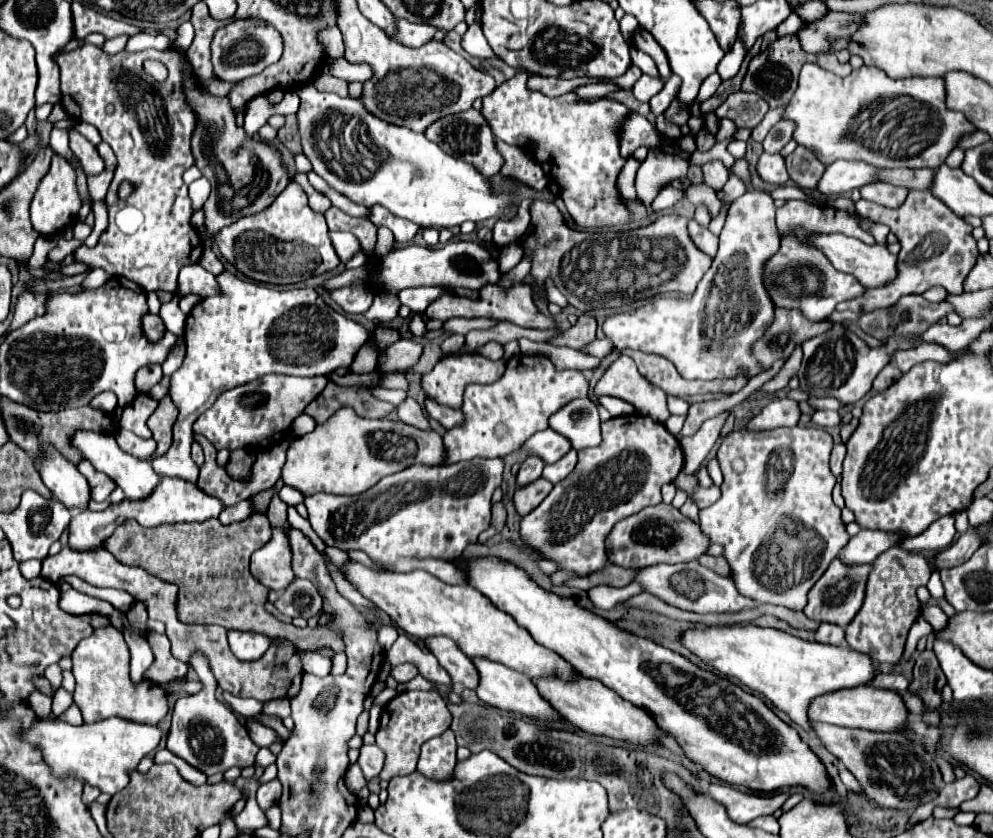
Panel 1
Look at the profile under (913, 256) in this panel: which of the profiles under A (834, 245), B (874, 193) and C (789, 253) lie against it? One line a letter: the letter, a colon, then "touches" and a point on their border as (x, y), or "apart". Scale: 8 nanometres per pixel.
A: touches (888, 281)
B: touches (885, 206)
C: touches (851, 298)

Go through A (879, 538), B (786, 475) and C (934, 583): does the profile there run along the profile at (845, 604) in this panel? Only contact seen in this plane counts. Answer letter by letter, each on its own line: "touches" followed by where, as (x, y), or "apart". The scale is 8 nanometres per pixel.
A: touches (853, 564)
B: touches (816, 582)
C: apart

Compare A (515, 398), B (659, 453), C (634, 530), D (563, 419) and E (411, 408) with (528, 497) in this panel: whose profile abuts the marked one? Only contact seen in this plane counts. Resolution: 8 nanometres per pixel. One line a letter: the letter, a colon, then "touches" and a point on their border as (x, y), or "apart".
A: apart
B: touches (540, 503)
C: apart
D: apart
E: apart

